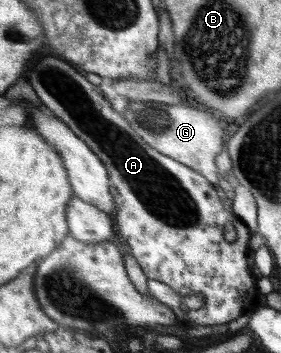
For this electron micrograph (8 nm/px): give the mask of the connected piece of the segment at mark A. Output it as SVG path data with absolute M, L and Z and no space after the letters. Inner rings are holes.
M54 54L40 55L38 62L34 63L31 72L27 74L27 79L42 104L48 107L54 116L62 119L62 122L65 122L109 169L116 195L120 197L114 220L117 222L122 238L131 248L131 255L136 258L147 278L168 284L181 297L192 296L192 294L203 296L204 306L200 310L183 308L194 327L210 328L226 325L242 315L259 309L261 293L256 287L258 278L248 267L246 259L251 252L249 240L252 234L244 222L240 221L233 212L225 209L224 202L217 195L214 185L205 176L197 170L192 170L185 163L162 154L161 151L150 146L141 135L134 134L135 130L132 130L126 122L128 119L110 108L110 104L100 94L98 85L86 82L86 78L80 76L72 68L72 64L68 66L60 57ZM229 222L232 222L237 232L233 242L226 241L223 235L224 225Z

